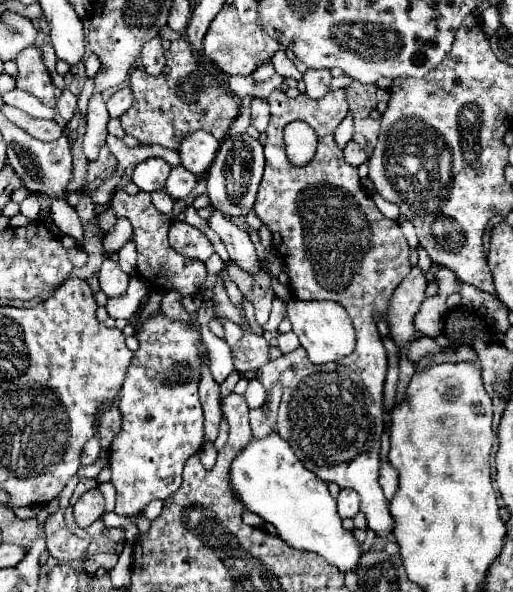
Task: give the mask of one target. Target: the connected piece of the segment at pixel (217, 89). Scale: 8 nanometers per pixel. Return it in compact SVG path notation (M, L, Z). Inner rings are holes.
M183 37L171 41L171 47L165 51L167 61L161 75L153 77L141 67L129 75L129 87L133 91L133 105L127 113L121 115L121 125L127 135L139 139L141 145L161 145L165 149L179 149L181 141L203 129L215 139L223 141L229 133L231 123L241 113L241 101L229 93L221 81L221 73L211 65L199 61L189 43L183 43ZM185 81L195 81L197 91L193 97L187 97L181 89Z

